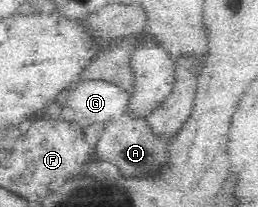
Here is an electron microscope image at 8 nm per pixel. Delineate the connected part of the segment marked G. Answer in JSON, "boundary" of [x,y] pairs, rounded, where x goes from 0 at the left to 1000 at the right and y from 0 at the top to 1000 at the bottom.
{"boundary":[[[318,391],[248,493],[264,556],[295,556],[326,618],[399,609],[488,546],[496,449],[411,391]]]}

